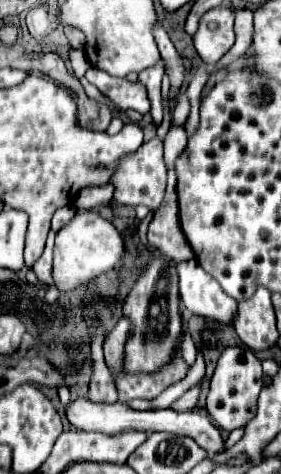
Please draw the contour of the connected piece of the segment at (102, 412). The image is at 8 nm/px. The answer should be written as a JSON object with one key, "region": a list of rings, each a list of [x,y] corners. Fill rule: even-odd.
{"region":[[[80,396],[76,400],[70,400],[66,406],[66,418],[72,426],[84,432],[104,432],[104,434],[120,434],[124,430],[138,430],[138,432],[170,432],[170,434],[180,434],[180,436],[190,436],[194,438],[204,450],[210,454],[216,452],[220,454],[222,448],[222,436],[220,430],[214,426],[214,422],[200,414],[200,412],[176,412],[172,408],[158,408],[158,410],[134,410],[128,406],[128,402],[92,402],[86,396]]]}

